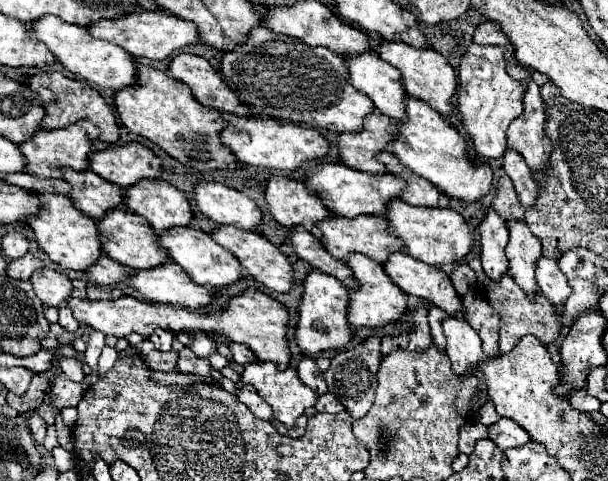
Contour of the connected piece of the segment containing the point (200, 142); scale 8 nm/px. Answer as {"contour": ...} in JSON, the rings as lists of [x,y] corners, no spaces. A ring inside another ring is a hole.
{"contour":[[[138,65],[136,71],[136,83],[114,93],[114,107],[120,115],[120,121],[132,133],[150,139],[170,157],[194,171],[236,169],[238,161],[220,143],[220,131],[226,129],[226,121],[216,109],[200,105],[190,87],[168,77],[164,71],[152,69],[150,65]]]}

